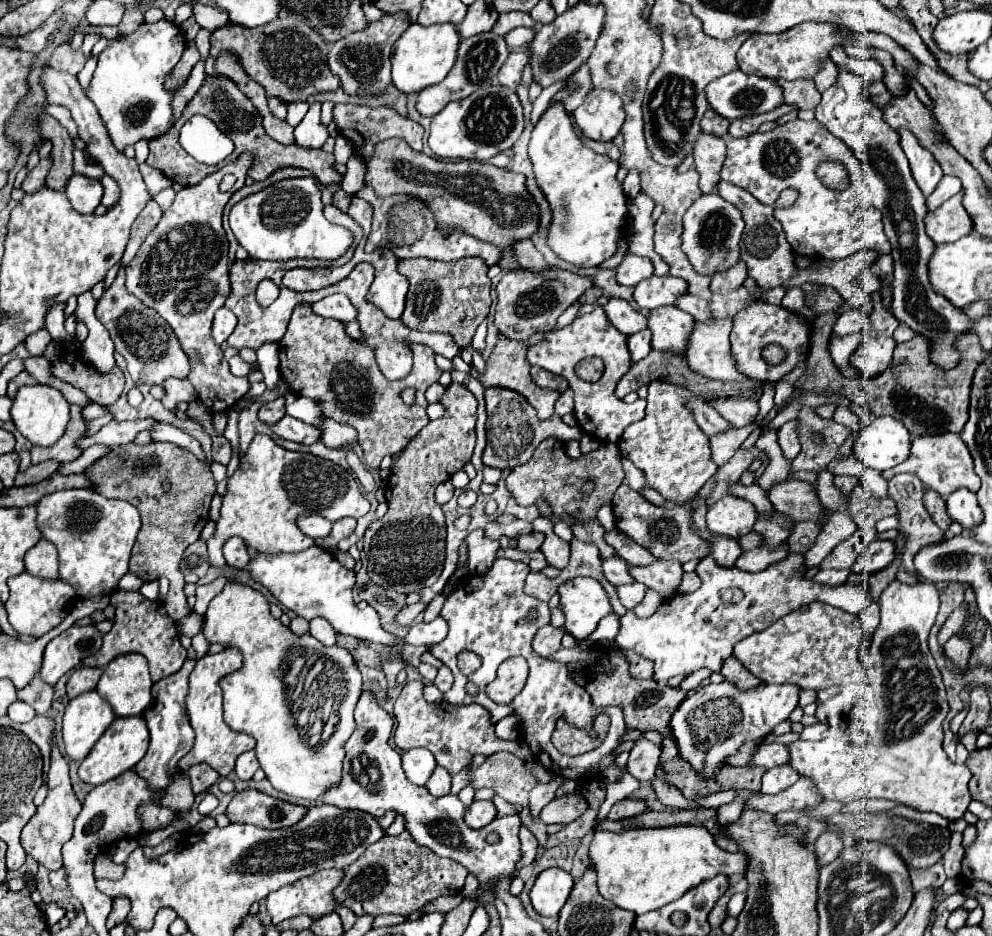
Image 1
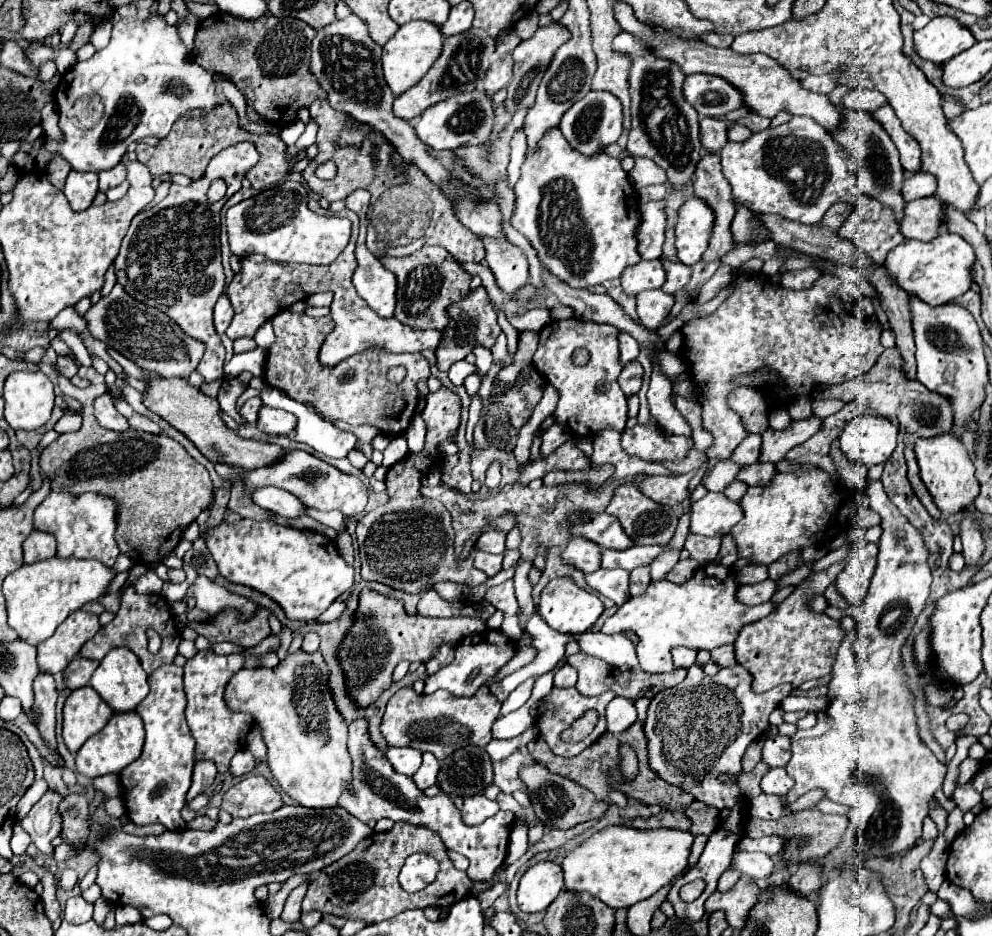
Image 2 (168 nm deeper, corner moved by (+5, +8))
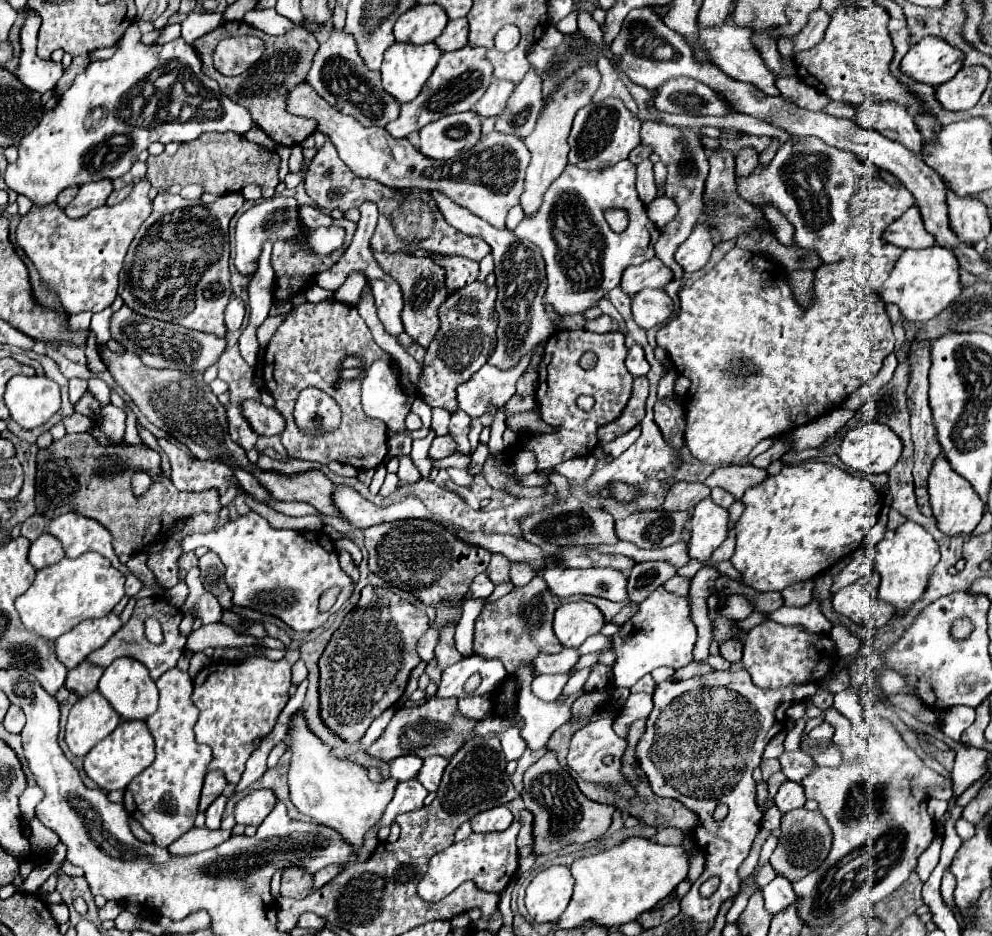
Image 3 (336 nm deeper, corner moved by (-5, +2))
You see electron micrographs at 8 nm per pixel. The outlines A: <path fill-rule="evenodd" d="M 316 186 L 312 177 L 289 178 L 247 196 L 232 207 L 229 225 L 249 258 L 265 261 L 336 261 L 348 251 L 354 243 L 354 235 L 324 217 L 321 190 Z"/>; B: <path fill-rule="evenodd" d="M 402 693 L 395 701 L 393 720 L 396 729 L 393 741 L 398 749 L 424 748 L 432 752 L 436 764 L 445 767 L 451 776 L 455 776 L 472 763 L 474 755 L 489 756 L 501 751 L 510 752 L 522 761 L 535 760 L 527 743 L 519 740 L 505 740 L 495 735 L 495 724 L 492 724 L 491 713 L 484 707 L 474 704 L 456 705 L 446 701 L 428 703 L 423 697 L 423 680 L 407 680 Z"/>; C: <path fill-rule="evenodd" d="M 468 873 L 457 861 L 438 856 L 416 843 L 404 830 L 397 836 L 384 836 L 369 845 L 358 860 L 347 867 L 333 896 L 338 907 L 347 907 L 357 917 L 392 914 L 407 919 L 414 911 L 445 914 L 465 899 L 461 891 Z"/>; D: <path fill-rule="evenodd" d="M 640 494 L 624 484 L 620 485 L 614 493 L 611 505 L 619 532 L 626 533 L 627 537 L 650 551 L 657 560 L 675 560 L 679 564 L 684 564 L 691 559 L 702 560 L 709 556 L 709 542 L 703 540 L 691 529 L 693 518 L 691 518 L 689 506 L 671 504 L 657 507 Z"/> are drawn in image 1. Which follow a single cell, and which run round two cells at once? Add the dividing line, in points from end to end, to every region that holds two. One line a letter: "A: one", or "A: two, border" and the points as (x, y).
A: one
B: one
C: two, border (461, 892), (448, 896), (441, 895), (428, 902), (422, 910)
D: one

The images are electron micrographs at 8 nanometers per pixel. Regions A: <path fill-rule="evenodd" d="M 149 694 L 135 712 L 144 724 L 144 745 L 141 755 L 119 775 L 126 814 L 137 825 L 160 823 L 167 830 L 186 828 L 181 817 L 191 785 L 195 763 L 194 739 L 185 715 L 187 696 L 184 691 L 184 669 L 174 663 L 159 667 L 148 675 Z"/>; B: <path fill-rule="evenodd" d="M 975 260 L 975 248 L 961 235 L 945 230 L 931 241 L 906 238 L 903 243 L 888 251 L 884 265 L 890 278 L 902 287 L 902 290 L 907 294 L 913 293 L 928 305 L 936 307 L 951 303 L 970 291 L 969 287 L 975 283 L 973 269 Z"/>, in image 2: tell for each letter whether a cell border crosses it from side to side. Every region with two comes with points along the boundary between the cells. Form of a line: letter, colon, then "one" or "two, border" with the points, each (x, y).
A: one
B: one

